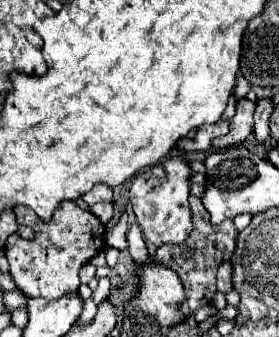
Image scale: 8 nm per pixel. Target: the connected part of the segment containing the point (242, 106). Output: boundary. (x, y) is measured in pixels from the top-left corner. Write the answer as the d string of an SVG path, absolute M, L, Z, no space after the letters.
M241 98L237 102L237 112L229 124L229 132L225 136L219 136L213 140L213 148L229 148L241 144L251 132L253 132L253 112L255 112L255 102L249 98Z

